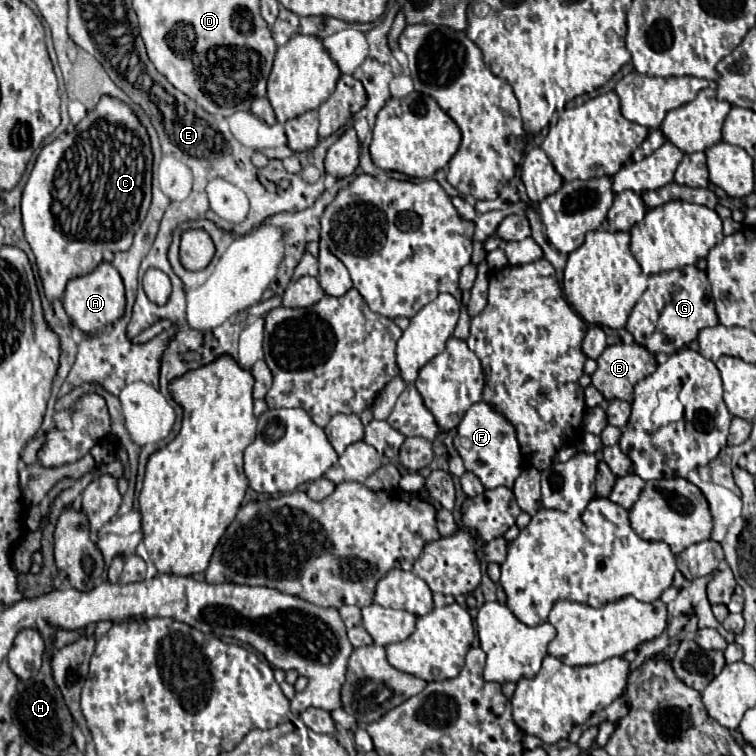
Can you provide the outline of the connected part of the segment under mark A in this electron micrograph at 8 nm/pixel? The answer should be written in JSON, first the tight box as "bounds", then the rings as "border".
{"bounds":[64,260,126,334],"border":[[[106,260],[100,262],[90,274],[72,278],[64,290],[64,308],[70,316],[70,322],[80,330],[84,330],[86,334],[100,332],[108,324],[118,320],[118,316],[122,316],[124,312],[124,304],[126,300],[124,300],[122,278],[118,270],[112,266],[112,262],[106,262]]]}

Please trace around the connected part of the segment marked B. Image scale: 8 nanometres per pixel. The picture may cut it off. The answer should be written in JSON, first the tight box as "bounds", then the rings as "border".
{"bounds":[592,344,656,402],"border":[[[614,344],[614,346],[608,346],[600,354],[598,370],[592,374],[592,384],[604,394],[606,400],[618,398],[618,400],[632,402],[634,386],[642,378],[650,376],[654,370],[656,370],[656,358],[644,346],[640,346],[640,344]]]}

